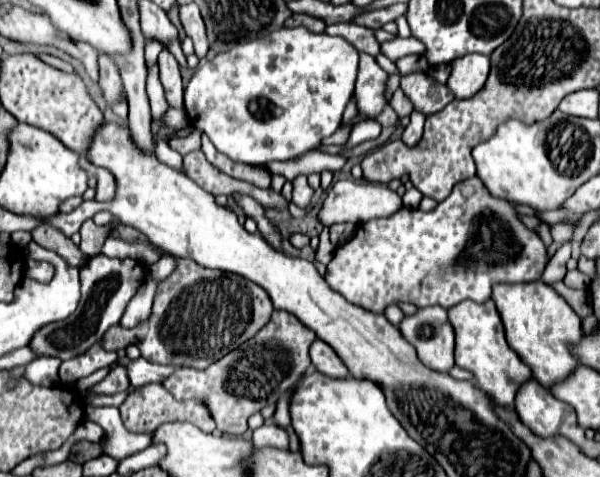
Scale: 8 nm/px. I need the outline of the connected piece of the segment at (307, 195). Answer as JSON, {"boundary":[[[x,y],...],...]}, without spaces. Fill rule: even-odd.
{"boundary":[[[301,175],[293,181],[293,199],[291,203],[295,203],[301,209],[307,209],[311,205],[311,197],[313,197],[313,187],[307,183],[307,177]]]}

